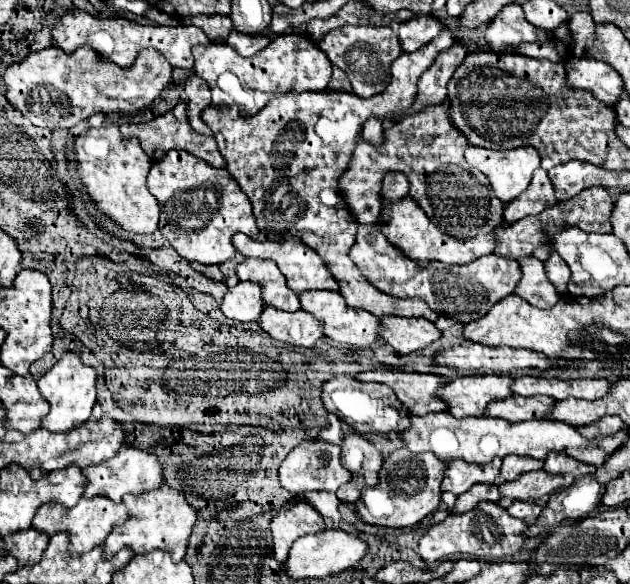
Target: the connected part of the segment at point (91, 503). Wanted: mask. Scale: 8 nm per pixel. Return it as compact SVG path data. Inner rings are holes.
M80 497L78 505L74 509L62 509L62 505L42 505L32 521L32 527L40 529L40 531L46 531L48 535L54 535L56 531L68 531L70 533L70 553L72 555L82 555L86 551L90 551L94 545L102 545L104 539L108 537L108 533L120 525L122 521L126 521L128 515L128 509L126 509L126 503L120 501L120 503L114 503L110 501L108 497Z

